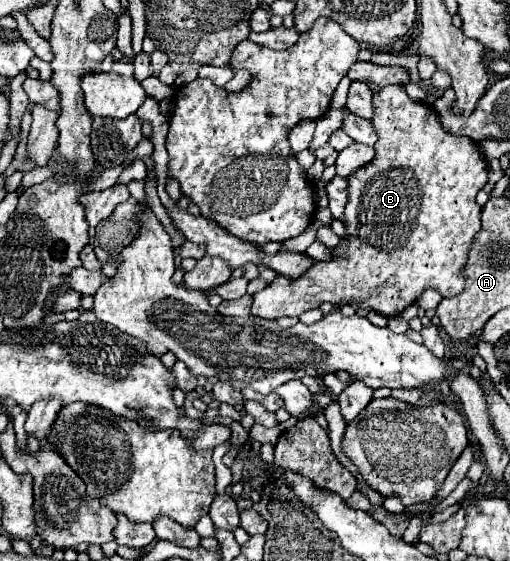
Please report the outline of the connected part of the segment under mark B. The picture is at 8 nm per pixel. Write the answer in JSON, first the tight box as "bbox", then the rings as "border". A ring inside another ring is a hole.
{"bbox":[251,85,489,319],"border":[[[387,85],[373,97],[375,117],[371,119],[379,143],[375,143],[375,163],[363,167],[359,175],[349,179],[349,203],[345,207],[347,239],[331,249],[335,259],[329,263],[315,261],[315,267],[303,275],[303,279],[279,279],[253,295],[251,315],[261,319],[299,317],[305,311],[317,309],[321,303],[347,301],[357,309],[373,309],[385,317],[399,315],[405,307],[417,301],[425,287],[435,287],[443,297],[463,291],[461,267],[467,261],[473,237],[481,229],[481,207],[475,203],[475,195],[487,183],[489,165],[485,155],[477,149],[477,143],[463,135],[447,135],[439,127],[439,115],[425,103],[411,101],[403,87]]]}

